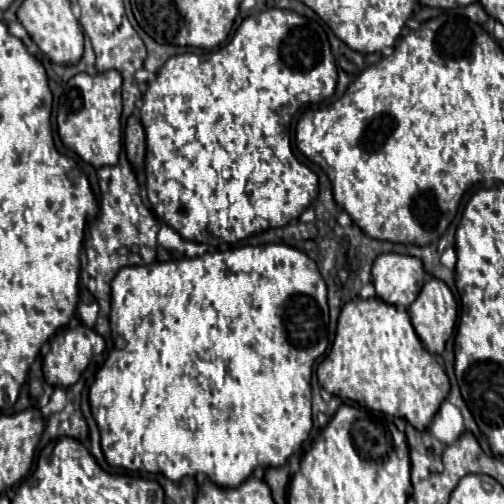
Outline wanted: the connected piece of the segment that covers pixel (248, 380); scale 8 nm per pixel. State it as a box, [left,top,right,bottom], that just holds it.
[89,245,329,487]

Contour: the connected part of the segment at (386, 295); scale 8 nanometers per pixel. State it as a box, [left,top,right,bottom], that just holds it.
[371,253,425,307]

